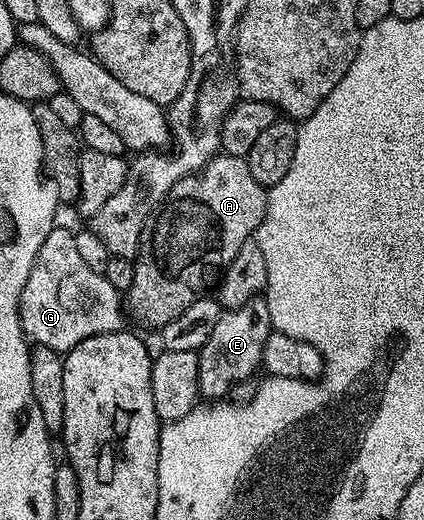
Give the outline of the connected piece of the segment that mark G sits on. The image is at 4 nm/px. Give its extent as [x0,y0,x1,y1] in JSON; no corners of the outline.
[18,227,124,355]

